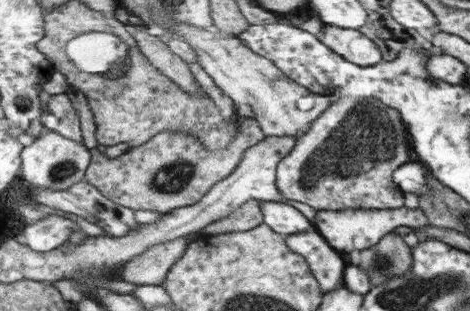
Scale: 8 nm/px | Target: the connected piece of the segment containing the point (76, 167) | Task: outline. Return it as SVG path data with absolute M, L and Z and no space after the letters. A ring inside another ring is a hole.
M43 129L34 137L30 145L21 150L21 183L27 187L42 187L52 191L62 191L83 181L84 172L88 167L90 153L88 147L80 141L66 139L56 131Z

